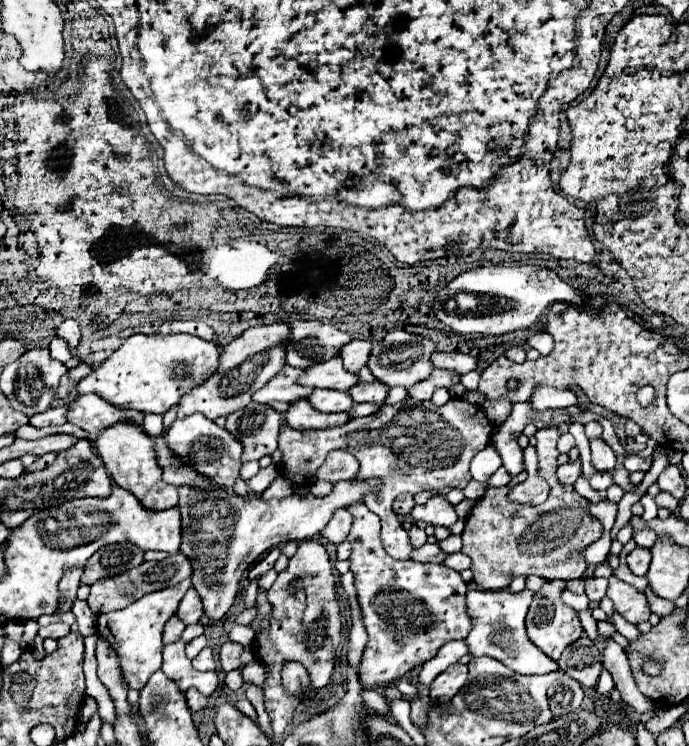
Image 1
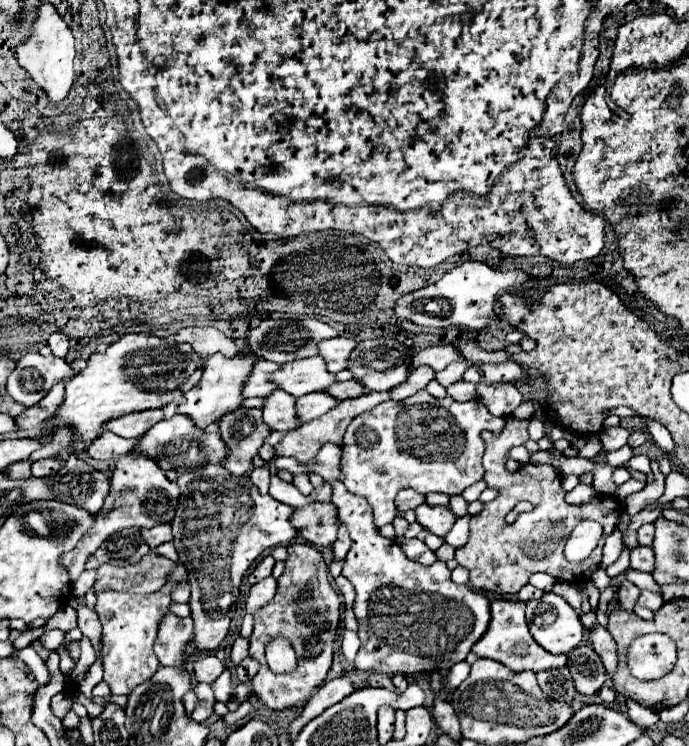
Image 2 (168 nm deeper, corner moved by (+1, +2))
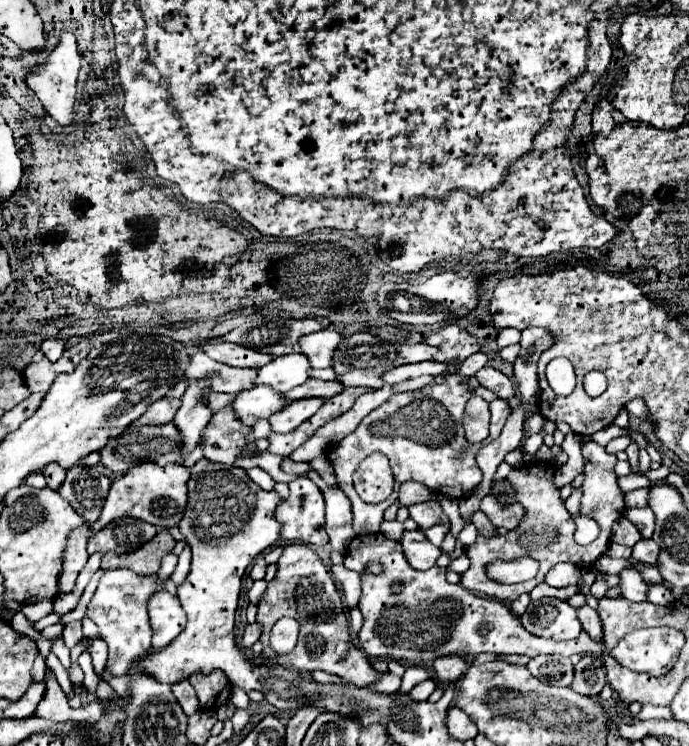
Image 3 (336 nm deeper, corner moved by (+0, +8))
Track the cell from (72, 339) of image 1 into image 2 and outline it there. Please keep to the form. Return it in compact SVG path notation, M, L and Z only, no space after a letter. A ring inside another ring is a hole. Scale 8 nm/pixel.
M53 333L47 341L47 347L51 349L51 353L55 357L65 357L67 349L69 349L69 339L67 339L65 333Z

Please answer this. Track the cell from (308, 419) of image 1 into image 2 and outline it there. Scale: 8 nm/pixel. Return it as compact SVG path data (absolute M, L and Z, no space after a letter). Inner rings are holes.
M277 389L265 397L261 407L263 421L271 431L291 431L299 427L299 419L295 415L295 399L293 395Z

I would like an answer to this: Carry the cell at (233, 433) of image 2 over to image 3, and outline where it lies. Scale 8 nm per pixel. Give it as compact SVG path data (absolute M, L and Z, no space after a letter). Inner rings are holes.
M226 407L210 419L206 429L202 431L204 457L216 463L234 465L238 457L248 455L248 435L252 427L242 425L238 421L232 407Z

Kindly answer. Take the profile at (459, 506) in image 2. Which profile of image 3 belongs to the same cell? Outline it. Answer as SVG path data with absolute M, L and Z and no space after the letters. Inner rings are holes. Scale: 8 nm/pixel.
M476 511L472 517L470 517L470 523L474 523L476 525L476 529L480 531L480 533L484 533L484 535L496 535L498 533L498 529L488 521L488 517L482 513L482 511Z

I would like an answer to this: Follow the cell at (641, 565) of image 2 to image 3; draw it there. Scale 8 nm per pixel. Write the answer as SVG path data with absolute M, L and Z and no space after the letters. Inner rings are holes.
M640 539L634 547L632 547L632 557L640 563L646 565L656 565L658 561L658 545L652 539Z

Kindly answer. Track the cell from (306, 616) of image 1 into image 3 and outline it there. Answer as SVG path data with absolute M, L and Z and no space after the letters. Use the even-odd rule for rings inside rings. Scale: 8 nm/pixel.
M286 545L280 559L278 559L278 577L274 577L258 603L258 623L262 625L260 643L264 645L262 655L272 663L272 649L268 645L268 633L272 629L272 613L282 613L284 617L294 617L300 623L300 637L298 645L288 655L278 655L274 663L296 669L298 673L312 673L312 671L326 671L344 677L346 681L354 683L356 687L364 687L372 683L378 673L368 663L368 657L352 645L348 621L344 615L342 599L338 595L336 583L332 581L330 573L322 565L320 557L312 551L310 545Z

